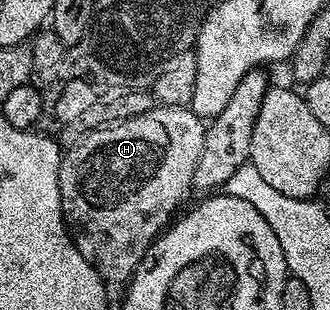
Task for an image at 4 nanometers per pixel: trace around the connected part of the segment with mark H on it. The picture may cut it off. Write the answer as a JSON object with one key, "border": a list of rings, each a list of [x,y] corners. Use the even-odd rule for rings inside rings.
{"border":[[[155,105],[141,113],[141,117],[129,117],[91,132],[62,156],[59,192],[63,220],[67,222],[71,239],[85,261],[92,263],[96,273],[108,284],[123,285],[130,280],[155,236],[172,222],[173,216],[184,206],[183,198],[192,194],[191,182],[201,157],[204,130],[204,120],[187,107]]]}

